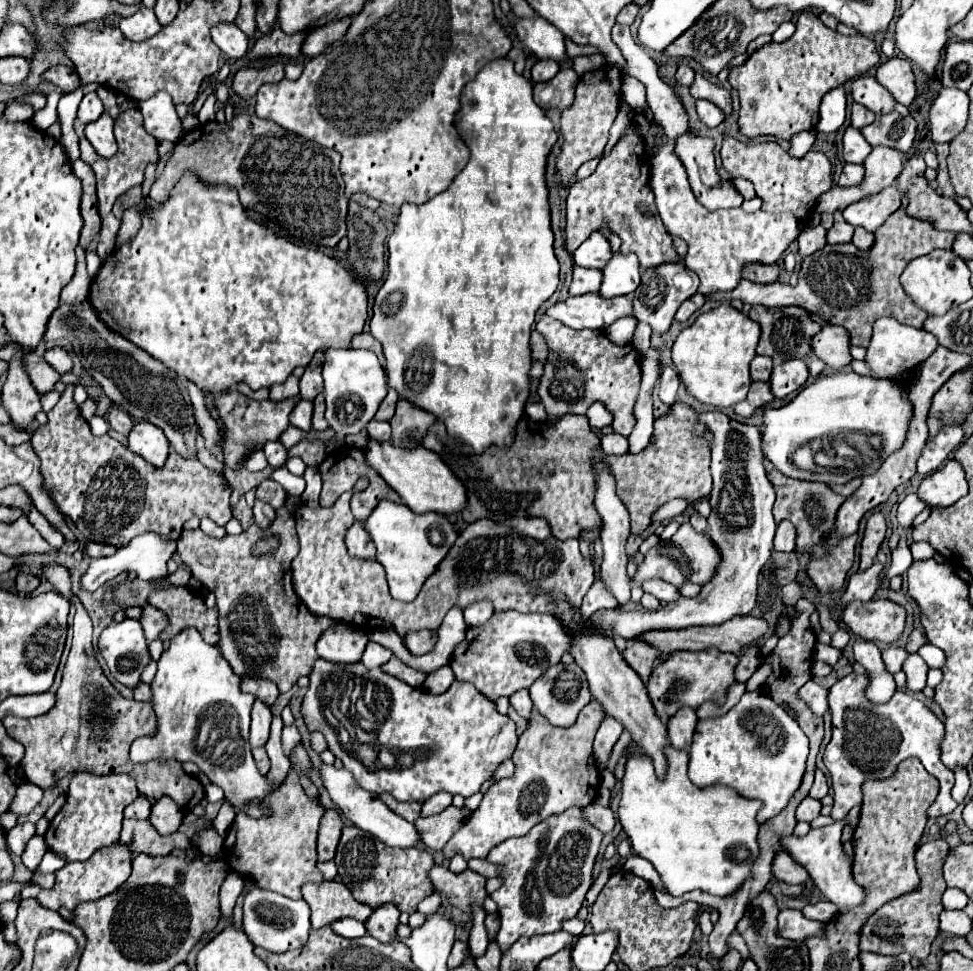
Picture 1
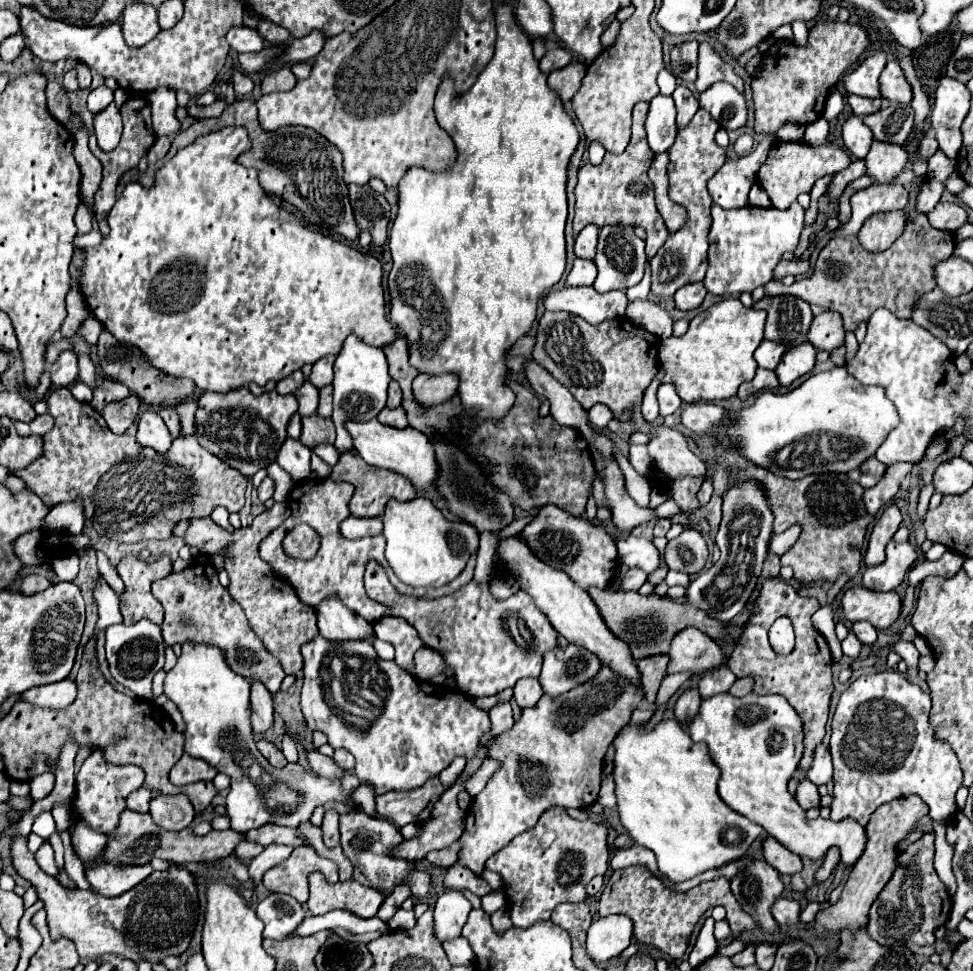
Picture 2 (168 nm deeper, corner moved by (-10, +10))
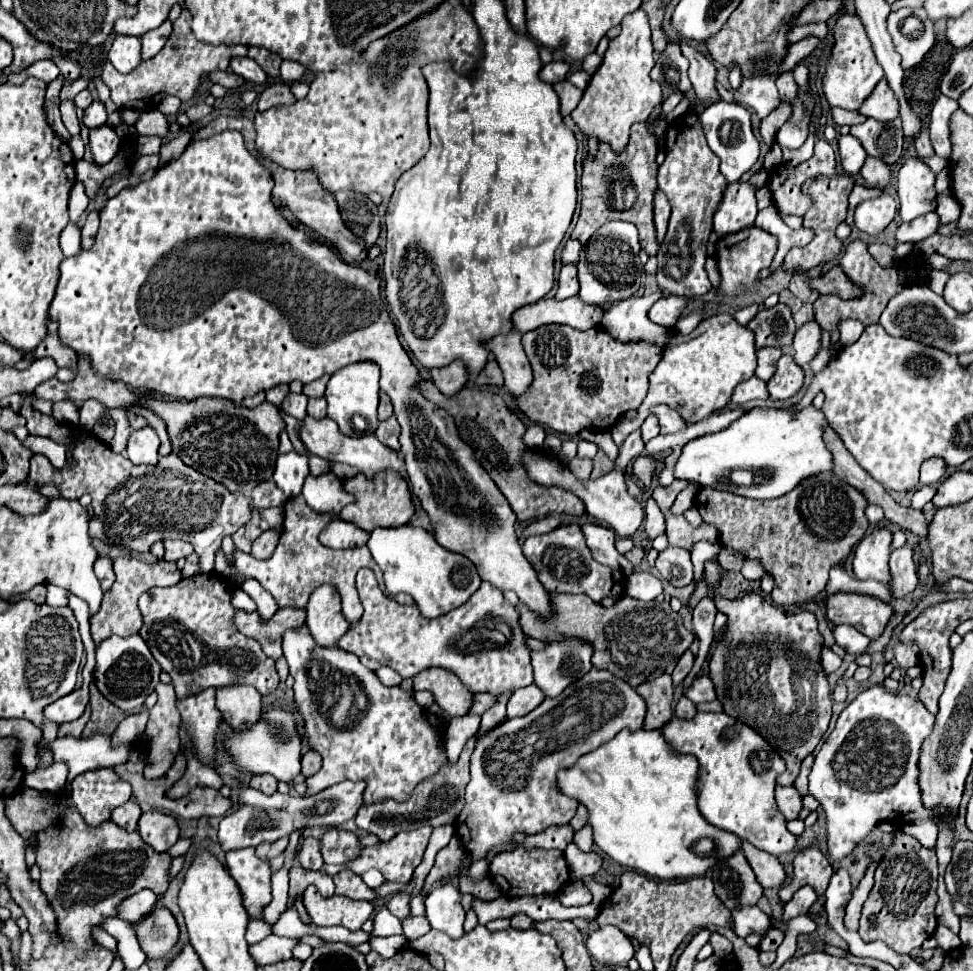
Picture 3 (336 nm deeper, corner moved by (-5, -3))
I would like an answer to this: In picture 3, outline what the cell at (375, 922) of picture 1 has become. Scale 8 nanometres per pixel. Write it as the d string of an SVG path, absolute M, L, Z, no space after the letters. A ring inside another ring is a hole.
M395 894L391 900L389 900L389 912L393 916L397 916L399 920L407 918L409 916L409 894Z

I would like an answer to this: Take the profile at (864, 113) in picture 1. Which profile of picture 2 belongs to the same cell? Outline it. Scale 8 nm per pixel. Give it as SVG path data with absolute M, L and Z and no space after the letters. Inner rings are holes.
M848 95L846 101L852 107L852 113L858 115L858 117L876 113L880 109L880 99L868 99L868 97L858 97L858 95Z

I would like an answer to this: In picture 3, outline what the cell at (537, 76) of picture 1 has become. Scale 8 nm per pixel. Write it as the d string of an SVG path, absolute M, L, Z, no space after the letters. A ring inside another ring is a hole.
M555 60L555 62L549 62L541 68L539 72L539 78L547 84L555 84L555 82L561 82L567 78L567 72L569 72L569 62L565 60Z

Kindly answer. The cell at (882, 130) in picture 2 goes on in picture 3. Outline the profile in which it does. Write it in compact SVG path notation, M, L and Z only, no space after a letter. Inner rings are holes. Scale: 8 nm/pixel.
M867 118L863 124L851 126L851 136L863 144L869 156L887 164L895 164L903 154L903 130L897 120L877 122Z

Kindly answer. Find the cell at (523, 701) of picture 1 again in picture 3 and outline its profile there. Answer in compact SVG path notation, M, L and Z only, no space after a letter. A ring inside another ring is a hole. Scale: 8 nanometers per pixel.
M535 684L527 688L519 688L513 692L513 696L507 702L507 718L525 716L531 710L535 710L543 700L545 700L545 694Z

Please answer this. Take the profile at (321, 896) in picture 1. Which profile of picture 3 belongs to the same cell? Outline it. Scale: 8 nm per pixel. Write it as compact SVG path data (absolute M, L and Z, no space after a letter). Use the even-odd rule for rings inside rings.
M309 886L303 894L303 904L313 924L317 926L335 926L341 924L351 932L361 930L361 926L371 918L373 904L357 902L347 896L331 896L323 898L315 886Z

